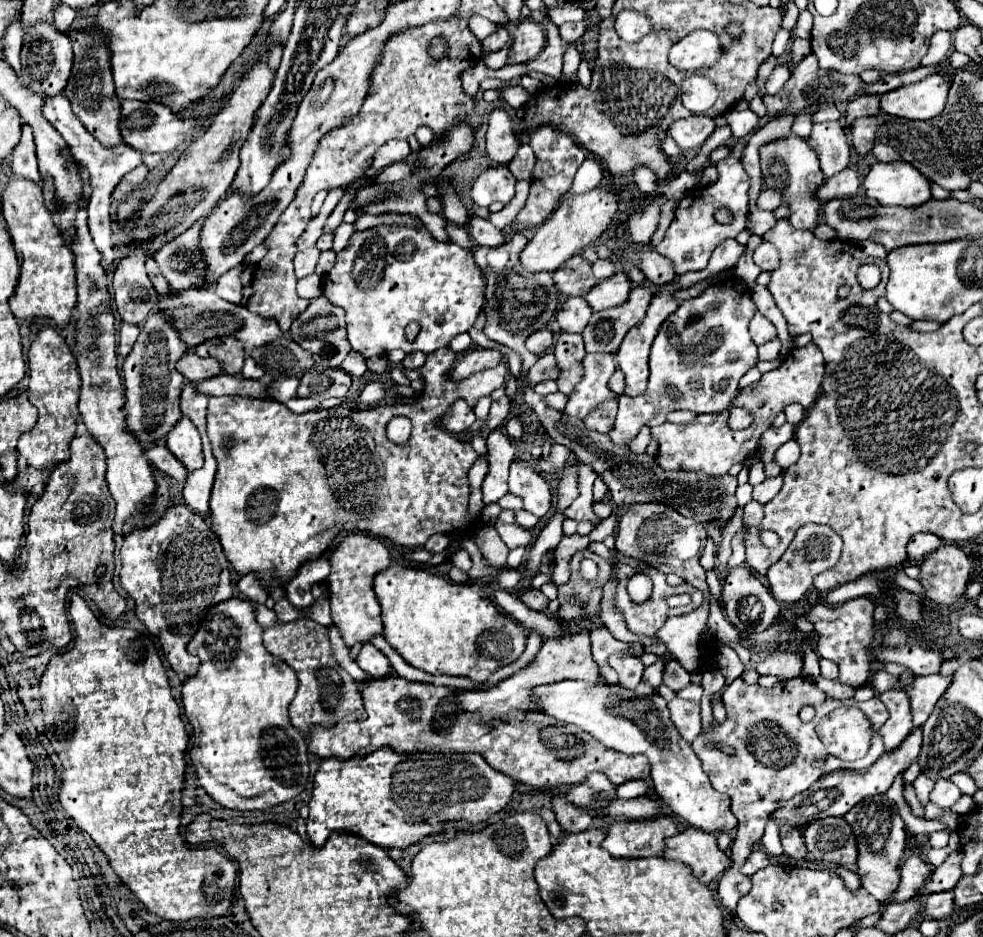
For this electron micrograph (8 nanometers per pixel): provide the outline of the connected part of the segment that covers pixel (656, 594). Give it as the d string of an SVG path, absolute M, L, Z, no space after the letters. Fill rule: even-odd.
M619 563L617 567L615 567L615 571L617 571L617 581L619 581L619 585L617 585L617 597L615 597L615 603L617 603L617 607L623 611L623 615L625 615L625 621L627 621L627 627L633 631L633 633L643 633L643 635L655 635L657 633L657 629L661 629L663 627L663 623L669 619L669 617L673 617L673 613L689 613L689 611L693 611L693 609L697 609L699 605L701 605L701 599L703 599L703 593L699 591L699 589L695 589L693 585L689 585L689 583L683 583L683 585L677 585L677 587L671 587L667 581L665 581L665 575L661 573L661 571L657 571L657 569L645 569L643 573L645 575L649 575L651 579L653 579L653 595L651 595L651 599L649 601L645 601L643 605L635 605L631 599L629 599L629 595L627 595L627 581L629 581L629 577L625 577L625 565L623 563ZM673 593L689 593L691 595L691 603L689 605L683 605L683 607L667 607L667 597L669 595L673 595Z

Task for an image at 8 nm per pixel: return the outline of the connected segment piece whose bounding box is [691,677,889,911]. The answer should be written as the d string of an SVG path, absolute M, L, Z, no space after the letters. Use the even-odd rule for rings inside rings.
M795 677L795 679L785 679L775 683L773 687L765 689L759 685L747 685L745 681L737 679L733 681L725 691L723 691L723 705L727 709L727 719L723 723L717 723L715 719L711 725L695 737L691 743L695 755L699 757L703 771L709 775L713 787L731 799L731 811L739 819L739 827L735 831L733 843L731 843L731 869L727 869L719 881L719 901L723 907L729 911L735 911L735 905L741 897L745 897L751 891L751 879L745 877L739 869L743 867L745 859L753 851L753 845L763 837L765 825L769 815L779 809L785 801L789 801L793 795L803 793L809 789L819 777L835 771L835 769L865 769L873 765L883 753L883 741L879 737L879 727L887 721L889 713L883 701L879 697L873 697L863 703L855 703L853 699L839 701L827 697L815 683L809 681L809 677ZM801 705L811 705L815 707L817 715L811 723L801 723L799 719L799 709ZM841 705L857 705L863 709L863 713L869 717L875 729L875 737L871 743L871 749L865 759L859 761L839 761L837 757L827 755L823 743L817 739L815 725L821 721L827 711L833 711ZM713 741L723 741L725 745L733 747L735 753L727 755L709 743Z

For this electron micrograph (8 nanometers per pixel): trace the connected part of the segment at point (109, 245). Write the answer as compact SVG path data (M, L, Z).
M63 93L59 97L45 97L43 115L63 135L63 139L67 141L67 145L69 145L71 153L75 155L75 159L91 175L93 195L91 195L91 201L89 201L89 207L87 207L87 221L89 221L89 229L91 229L91 237L95 241L95 247L99 249L99 253L103 257L103 269L113 271L113 265L115 265L115 243L113 243L113 237L111 237L111 209L109 209L111 201L113 201L111 193L117 187L117 183L121 181L121 177L141 163L143 153L139 153L137 149L131 149L131 147L127 147L123 143L119 143L117 147L115 145L113 147L99 145L99 141L95 141L91 137L91 133L87 133L87 129L75 117L75 113L71 111L71 105L69 105L69 101L67 101L67 97Z

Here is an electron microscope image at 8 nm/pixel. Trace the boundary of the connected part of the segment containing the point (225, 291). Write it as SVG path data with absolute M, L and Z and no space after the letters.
M233 267L227 273L223 273L215 285L215 293L219 297L223 297L225 301L247 305L247 299L243 297L241 289L243 289L243 285L241 285L241 277L239 277L239 267Z

